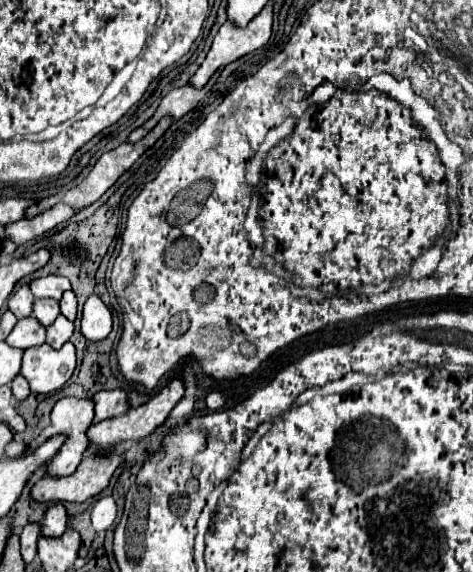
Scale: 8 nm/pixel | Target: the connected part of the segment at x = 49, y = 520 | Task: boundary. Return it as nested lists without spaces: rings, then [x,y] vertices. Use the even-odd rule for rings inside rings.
[[[50,504],[42,522],[40,522],[40,536],[60,536],[66,530],[66,510],[62,504]]]

